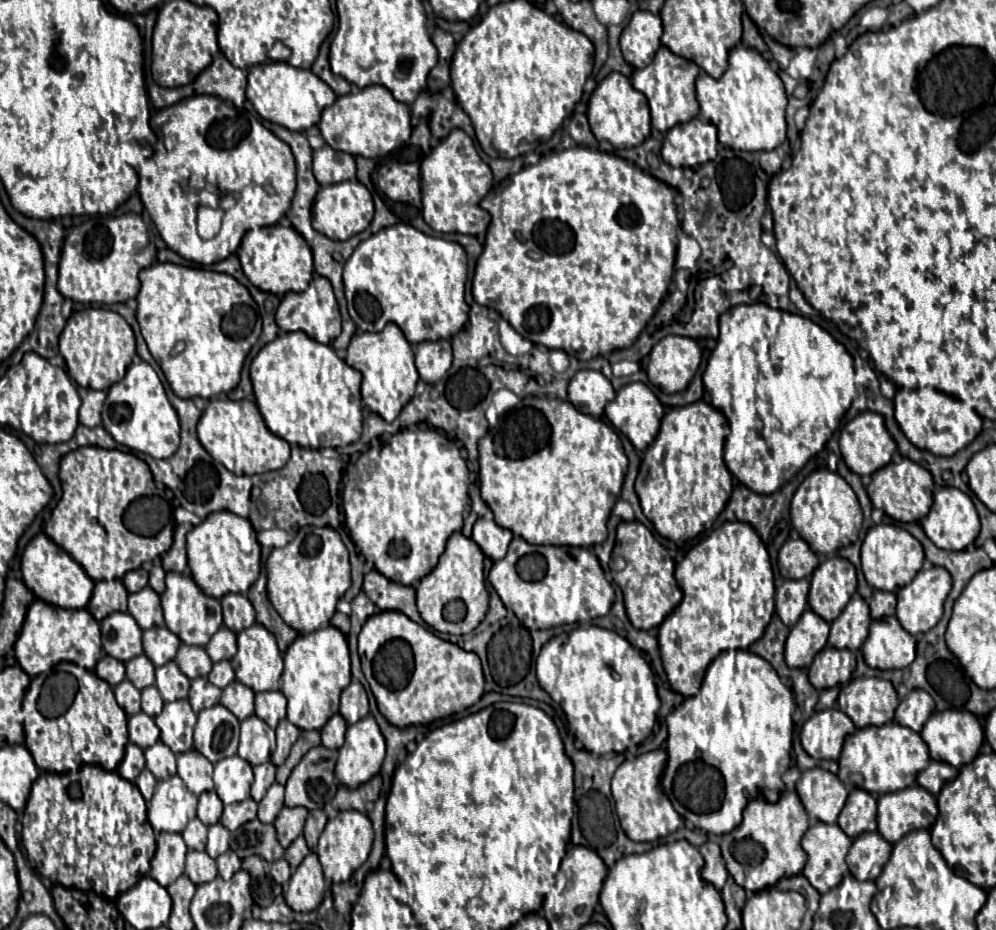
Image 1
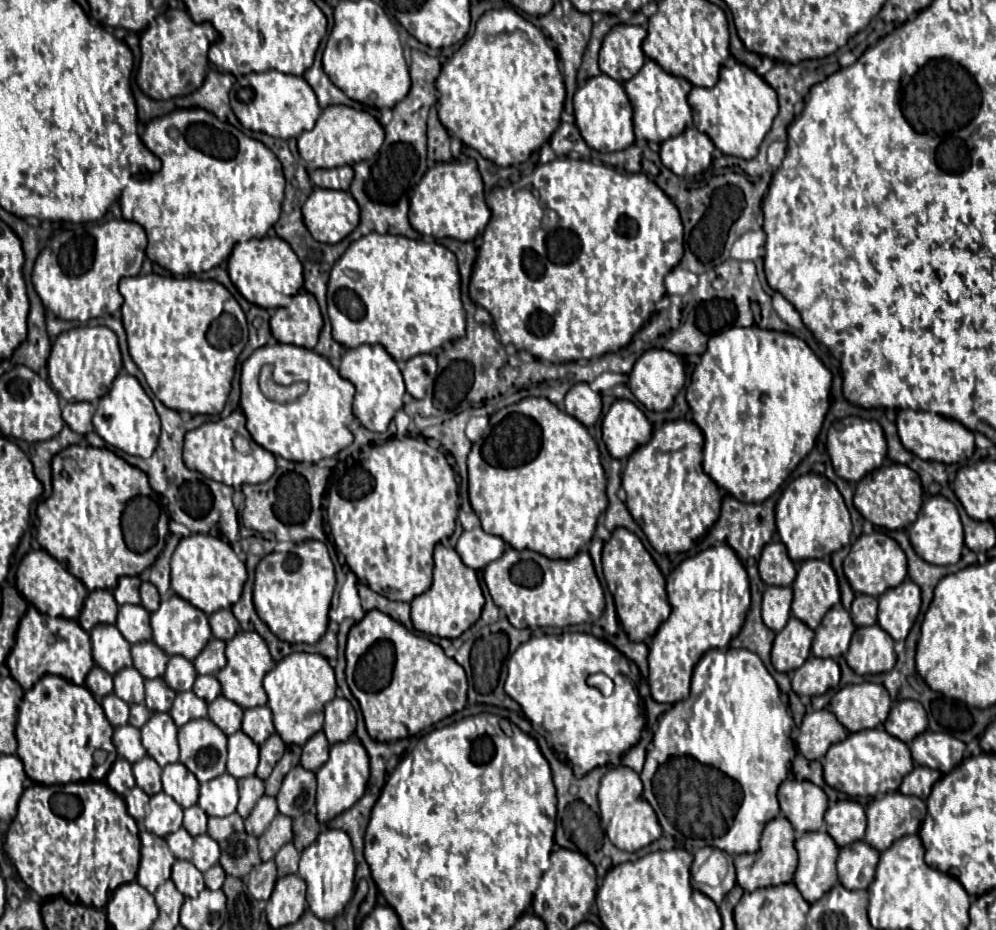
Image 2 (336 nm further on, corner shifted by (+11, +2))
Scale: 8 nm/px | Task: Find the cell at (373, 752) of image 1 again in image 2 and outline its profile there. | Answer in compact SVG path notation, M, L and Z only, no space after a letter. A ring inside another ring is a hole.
M354 735L348 741L340 741L330 747L330 759L316 771L316 777L318 777L316 807L318 807L320 823L326 823L328 819L334 819L336 815L344 813L348 807L352 807L364 795L366 783L368 783L368 773L370 773L368 753Z

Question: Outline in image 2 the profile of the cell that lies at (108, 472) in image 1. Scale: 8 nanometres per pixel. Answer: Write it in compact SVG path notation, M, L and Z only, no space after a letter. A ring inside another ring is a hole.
M72 445L72 447L62 449L62 451L54 457L54 461L52 461L52 483L54 483L52 495L50 495L48 499L39 502L36 509L37 519L40 519L40 523L37 524L36 541L38 541L38 543L42 545L42 549L46 549L56 561L64 563L64 567L68 567L68 571L72 571L72 575L76 575L76 577L88 587L88 591L94 591L94 589L114 589L120 577L124 577L124 575L140 575L146 567L150 567L150 565L156 561L156 557L158 557L160 551L162 551L160 545L156 545L156 547L152 547L150 551L144 551L144 553L134 553L134 551L130 551L130 549L126 547L126 543L124 543L124 539L122 539L122 527L120 527L120 515L122 515L122 509L124 509L126 501L132 499L132 497L136 497L136 495L150 495L150 493L152 493L152 489L150 489L150 485L148 485L148 477L144 475L144 471L140 471L138 467L132 467L132 465L126 463L122 457L118 457L116 453L112 453L110 449L98 449L98 447L90 447L90 445Z

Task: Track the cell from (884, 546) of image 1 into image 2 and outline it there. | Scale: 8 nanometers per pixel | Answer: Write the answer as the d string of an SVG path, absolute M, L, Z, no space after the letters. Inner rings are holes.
M874 531L872 535L860 535L844 559L844 573L846 573L846 579L850 581L852 589L856 589L858 593L864 593L864 595L878 597L886 589L896 587L906 579L906 575L908 575L906 555L900 549L900 545L886 533Z

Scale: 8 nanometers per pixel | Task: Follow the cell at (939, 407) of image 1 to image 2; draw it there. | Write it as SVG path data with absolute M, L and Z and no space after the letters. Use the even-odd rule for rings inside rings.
M900 409L896 417L896 427L904 447L914 455L918 455L920 459L930 459L940 463L960 463L974 453L974 433L966 429L962 423L946 419L938 413Z

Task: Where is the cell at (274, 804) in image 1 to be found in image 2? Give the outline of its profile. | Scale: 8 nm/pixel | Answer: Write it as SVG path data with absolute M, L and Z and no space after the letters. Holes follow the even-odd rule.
M260 797L258 803L254 805L252 813L248 815L246 819L246 831L250 835L256 835L260 837L264 833L264 829L270 825L270 821L278 815L278 809L276 809L276 799L274 797Z

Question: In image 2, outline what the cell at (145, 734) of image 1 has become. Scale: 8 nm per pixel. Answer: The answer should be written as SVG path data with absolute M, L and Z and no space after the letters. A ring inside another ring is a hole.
M132 725L116 727L112 741L114 741L116 749L118 749L118 755L128 759L130 763L136 763L146 755L146 751L144 751L144 747L140 743L140 729L136 729Z

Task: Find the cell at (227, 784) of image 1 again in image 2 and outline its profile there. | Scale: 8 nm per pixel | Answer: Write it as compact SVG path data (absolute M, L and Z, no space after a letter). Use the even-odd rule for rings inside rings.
M230 773L218 775L208 783L200 785L198 805L206 811L206 815L224 817L236 811L238 805L238 783Z

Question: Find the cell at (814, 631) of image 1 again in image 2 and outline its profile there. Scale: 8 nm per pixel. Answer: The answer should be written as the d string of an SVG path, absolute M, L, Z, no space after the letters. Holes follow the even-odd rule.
M790 617L786 627L776 635L772 647L772 665L776 671L792 673L810 655L814 631L796 617Z

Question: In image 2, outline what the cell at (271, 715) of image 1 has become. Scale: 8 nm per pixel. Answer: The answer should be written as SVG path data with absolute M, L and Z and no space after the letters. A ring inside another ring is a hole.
M252 707L244 709L244 719L242 719L242 731L254 741L254 743L264 743L268 735L274 733L274 723L272 723L272 711L270 707Z

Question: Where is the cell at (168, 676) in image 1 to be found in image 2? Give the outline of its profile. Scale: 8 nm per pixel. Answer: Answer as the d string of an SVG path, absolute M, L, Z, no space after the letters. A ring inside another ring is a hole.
M162 677L146 679L144 685L146 685L146 707L150 711L168 711L172 707L176 693L166 685Z

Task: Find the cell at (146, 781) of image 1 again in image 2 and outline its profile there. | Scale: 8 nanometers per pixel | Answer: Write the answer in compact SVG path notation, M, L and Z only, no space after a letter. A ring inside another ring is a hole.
M134 787L134 789L130 789L130 793L124 799L126 799L126 805L128 805L128 813L136 821L142 821L144 815L146 815L146 805L148 805L150 797L140 787Z

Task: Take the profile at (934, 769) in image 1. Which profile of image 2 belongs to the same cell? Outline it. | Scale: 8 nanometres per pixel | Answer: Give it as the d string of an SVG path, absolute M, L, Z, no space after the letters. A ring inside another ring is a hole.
M916 765L902 781L900 785L900 793L904 795L916 795L920 799L928 799L930 791L932 791L932 785L942 777L940 771L936 769L930 769L930 767L920 767Z

